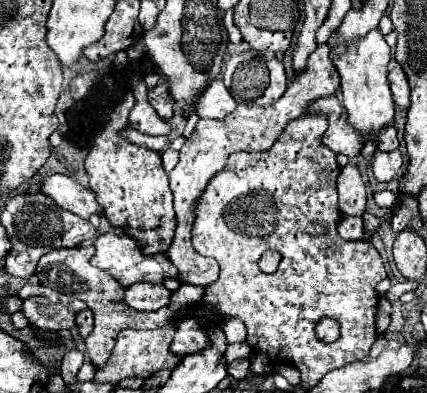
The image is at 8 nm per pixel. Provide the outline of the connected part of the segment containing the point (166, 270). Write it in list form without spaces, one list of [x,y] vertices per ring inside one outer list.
[[[102,234],[102,236],[98,236],[94,248],[96,248],[96,254],[92,256],[92,264],[96,268],[102,268],[104,272],[108,272],[122,286],[130,286],[134,282],[162,284],[162,280],[168,278],[168,276],[178,278],[178,270],[174,268],[174,264],[168,260],[166,254],[146,256],[146,254],[142,254],[138,250],[138,244],[130,236],[126,236],[126,234]]]

